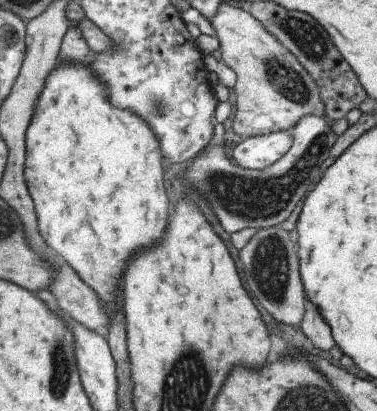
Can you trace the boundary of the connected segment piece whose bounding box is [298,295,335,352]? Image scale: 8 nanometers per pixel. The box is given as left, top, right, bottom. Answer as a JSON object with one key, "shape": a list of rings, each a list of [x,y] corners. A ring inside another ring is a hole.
{"shape":[[[301,295],[301,301],[304,306],[304,314],[298,324],[301,332],[317,350],[328,352],[335,344],[327,322],[321,318],[317,306],[313,306],[304,295]]]}

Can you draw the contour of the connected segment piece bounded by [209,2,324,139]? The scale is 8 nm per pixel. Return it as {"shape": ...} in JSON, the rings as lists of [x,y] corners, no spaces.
{"shape":[[[221,2],[215,16],[209,20],[215,31],[215,39],[221,62],[233,70],[235,83],[235,113],[231,128],[241,138],[267,135],[273,131],[290,131],[305,114],[324,116],[323,102],[319,98],[319,85],[303,70],[301,64],[274,39],[249,12]]]}

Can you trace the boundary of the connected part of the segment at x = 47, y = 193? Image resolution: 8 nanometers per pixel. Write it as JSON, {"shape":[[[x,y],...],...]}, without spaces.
{"shape":[[[63,62],[56,64],[49,70],[49,76],[43,80],[43,88],[39,92],[39,98],[35,100],[35,110],[31,112],[29,125],[27,126],[24,146],[25,161],[23,162],[23,182],[25,188],[33,202],[33,210],[35,212],[35,220],[39,235],[50,251],[54,251],[56,255],[64,261],[68,266],[77,272],[76,276],[99,296],[99,302],[103,304],[103,312],[107,312],[107,317],[111,316],[111,306],[115,304],[113,296],[115,296],[115,288],[120,288],[121,276],[125,270],[125,264],[129,260],[129,256],[137,250],[149,248],[151,244],[155,244],[155,240],[159,240],[159,236],[163,236],[163,228],[167,226],[167,218],[170,215],[169,202],[163,188],[162,165],[163,156],[159,152],[159,140],[155,138],[157,134],[151,132],[151,128],[135,114],[135,112],[123,112],[117,110],[113,106],[109,106],[107,102],[107,90],[105,84],[101,84],[97,80],[97,76],[91,72],[91,68],[87,68],[87,63],[69,63]]]}

